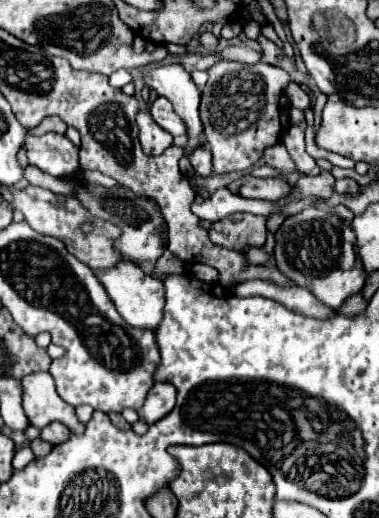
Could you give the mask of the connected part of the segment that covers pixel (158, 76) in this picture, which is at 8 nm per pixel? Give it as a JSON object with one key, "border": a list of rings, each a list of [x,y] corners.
{"border":[[[163,65],[163,67],[155,67],[155,69],[147,69],[143,71],[145,73],[145,83],[157,91],[157,95],[161,97],[167,97],[175,109],[175,113],[183,119],[185,127],[187,127],[187,143],[183,147],[183,157],[179,161],[179,169],[183,171],[183,175],[187,177],[193,177],[195,171],[191,167],[191,163],[187,161],[191,151],[195,151],[197,147],[201,147],[201,133],[203,133],[203,125],[201,125],[201,119],[199,119],[199,99],[201,99],[201,93],[197,89],[197,85],[191,81],[191,75],[181,67],[181,65]]]}

